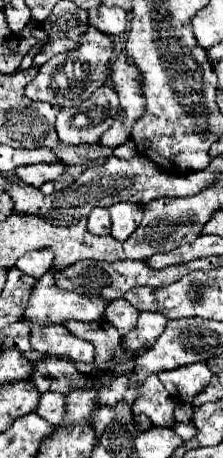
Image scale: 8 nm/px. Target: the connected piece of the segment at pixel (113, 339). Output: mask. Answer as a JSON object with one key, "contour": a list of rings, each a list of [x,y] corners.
{"contour":[[[100,319],[94,323],[68,321],[66,329],[76,337],[94,343],[94,349],[96,349],[96,361],[94,363],[98,367],[112,365],[112,357],[114,357],[114,349],[118,345],[120,333],[106,319]]]}

